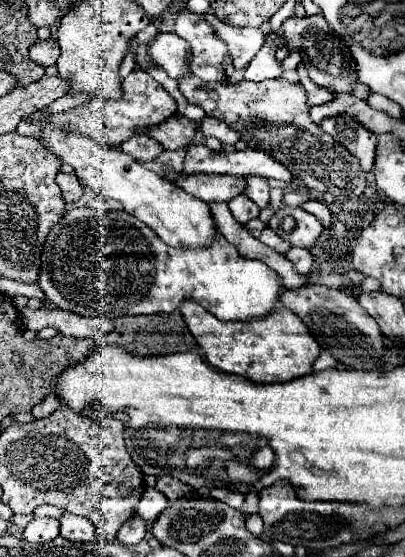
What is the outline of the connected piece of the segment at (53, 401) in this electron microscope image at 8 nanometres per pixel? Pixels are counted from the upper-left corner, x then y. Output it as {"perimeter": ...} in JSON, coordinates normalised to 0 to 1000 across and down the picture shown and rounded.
{"perimeter":[[[126,702],[96,727],[86,727],[81,731],[81,745],[91,749],[91,752],[101,752],[101,749],[121,749],[141,731],[151,727],[151,720],[146,720],[146,713],[141,713],[141,706],[136,702]]]}

